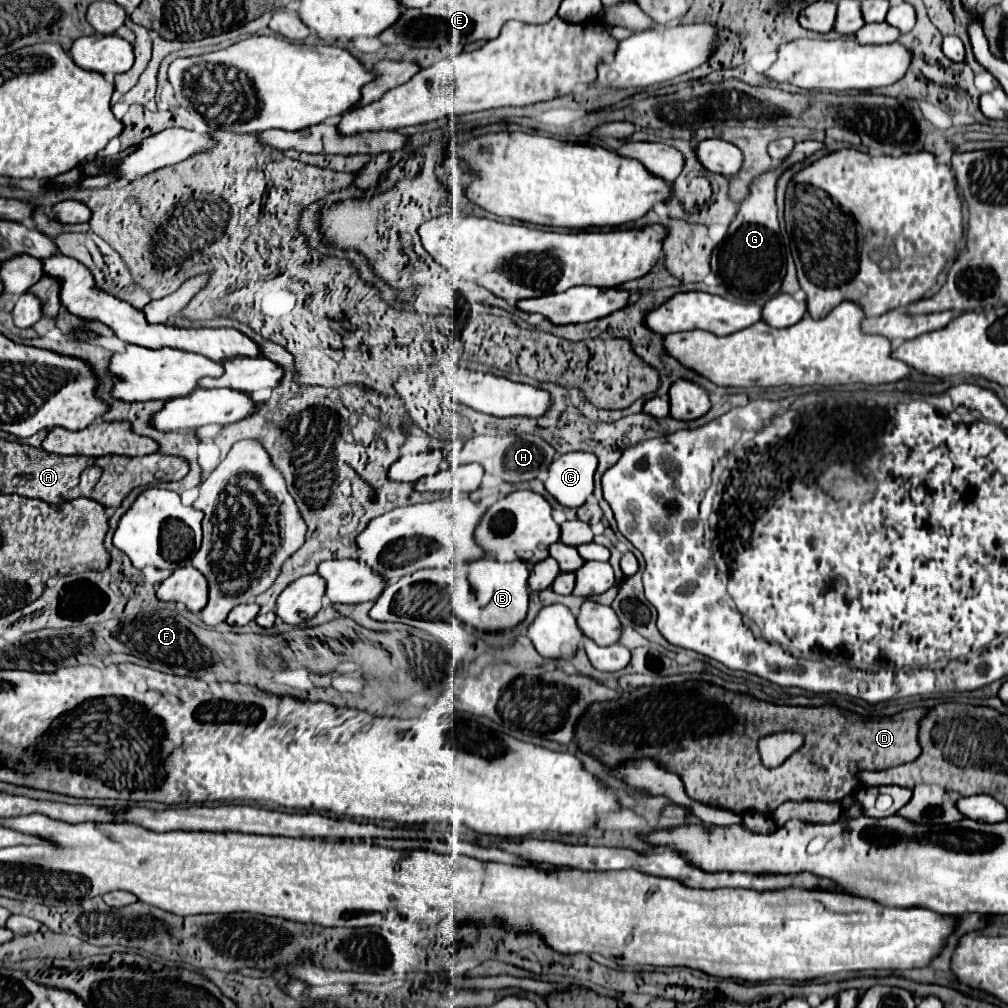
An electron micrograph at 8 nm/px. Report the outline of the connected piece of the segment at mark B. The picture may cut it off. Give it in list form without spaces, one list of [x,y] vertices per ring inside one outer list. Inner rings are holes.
[[[472,560],[456,568],[456,592],[452,600],[452,612],[474,628],[496,632],[512,628],[524,620],[528,610],[528,576],[526,562],[498,562],[498,560]]]

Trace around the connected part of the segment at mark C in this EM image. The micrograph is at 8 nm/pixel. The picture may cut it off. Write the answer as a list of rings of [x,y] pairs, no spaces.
[[[592,452],[562,454],[552,462],[544,486],[560,504],[578,508],[594,492],[596,466],[598,458]]]

